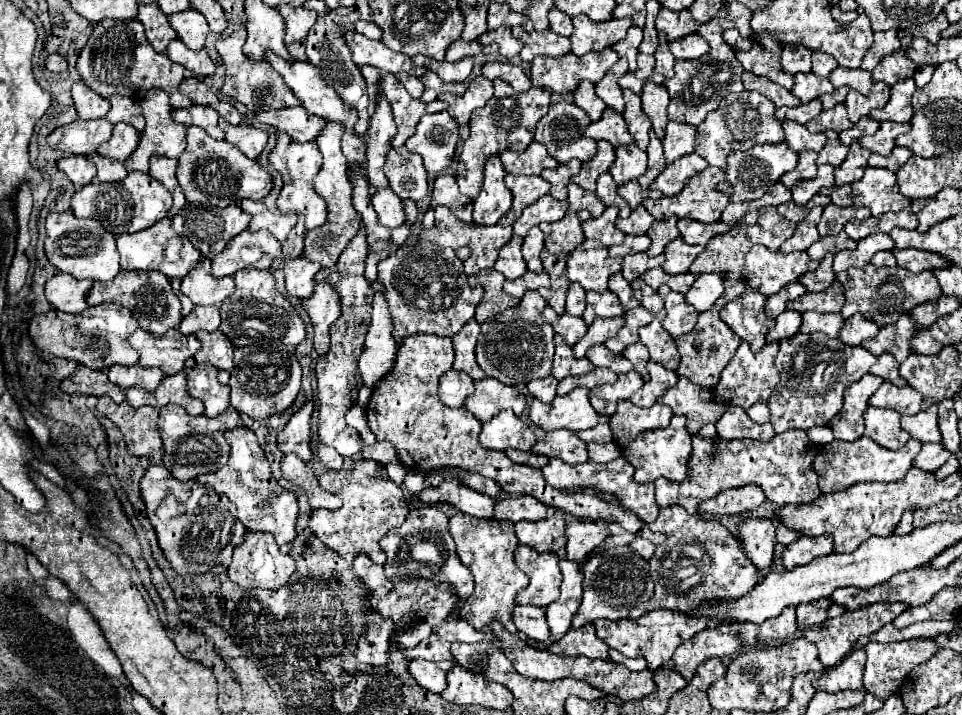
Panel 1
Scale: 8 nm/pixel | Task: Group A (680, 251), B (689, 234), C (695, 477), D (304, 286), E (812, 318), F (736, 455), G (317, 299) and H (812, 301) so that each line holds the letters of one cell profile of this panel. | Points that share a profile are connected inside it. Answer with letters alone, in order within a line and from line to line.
A
B
C F
D
E
G
H

